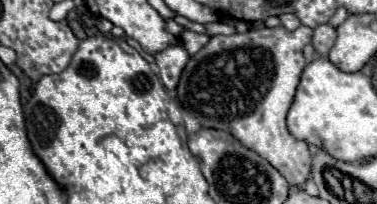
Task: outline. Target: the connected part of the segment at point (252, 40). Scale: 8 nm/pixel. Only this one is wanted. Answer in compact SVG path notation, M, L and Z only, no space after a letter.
M283 26L277 28L261 28L261 30L247 30L243 34L233 36L213 36L205 48L201 48L195 56L189 58L181 82L175 90L175 96L179 100L183 98L185 108L199 120L203 128L215 128L231 132L245 148L251 148L259 156L263 156L273 168L279 170L279 174L289 182L289 186L303 186L311 172L311 150L309 144L303 140L297 140L289 134L285 116L291 106L291 100L295 96L299 76L305 68L303 48L311 42L313 30L307 26L299 26L297 30L289 32Z

